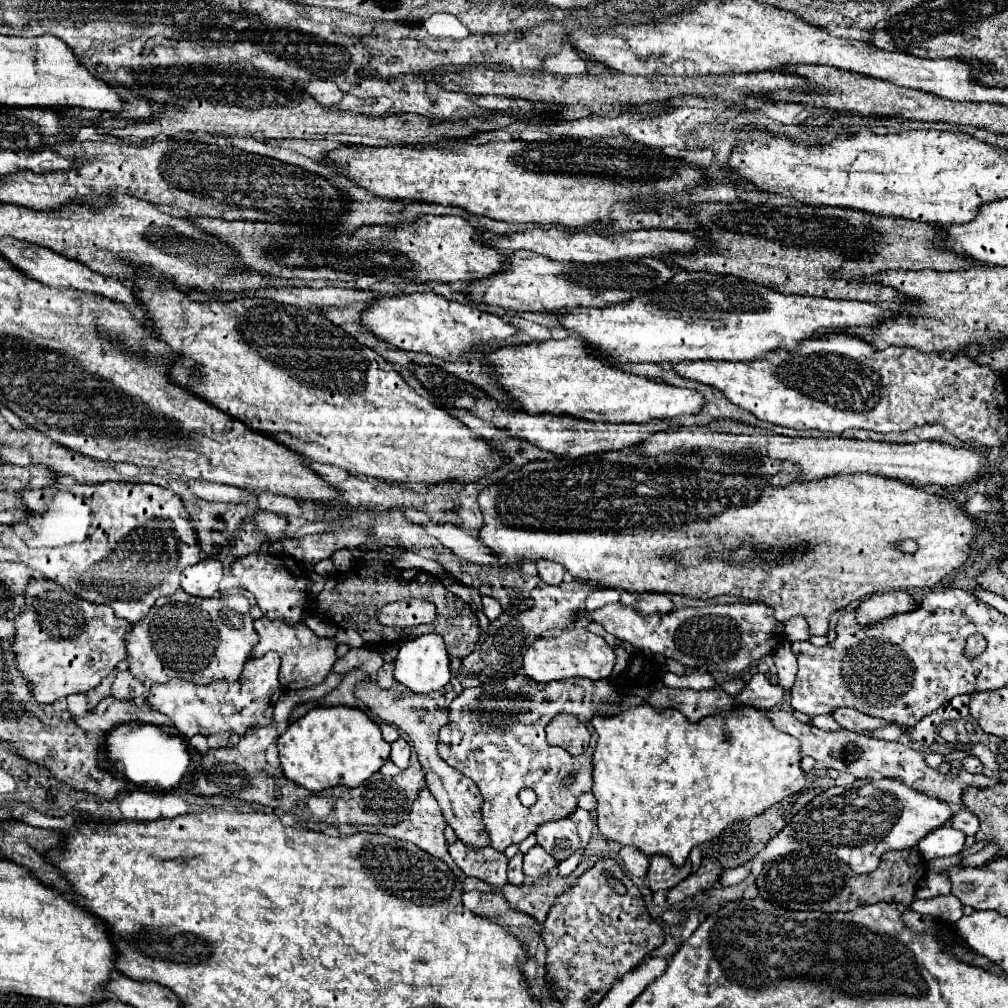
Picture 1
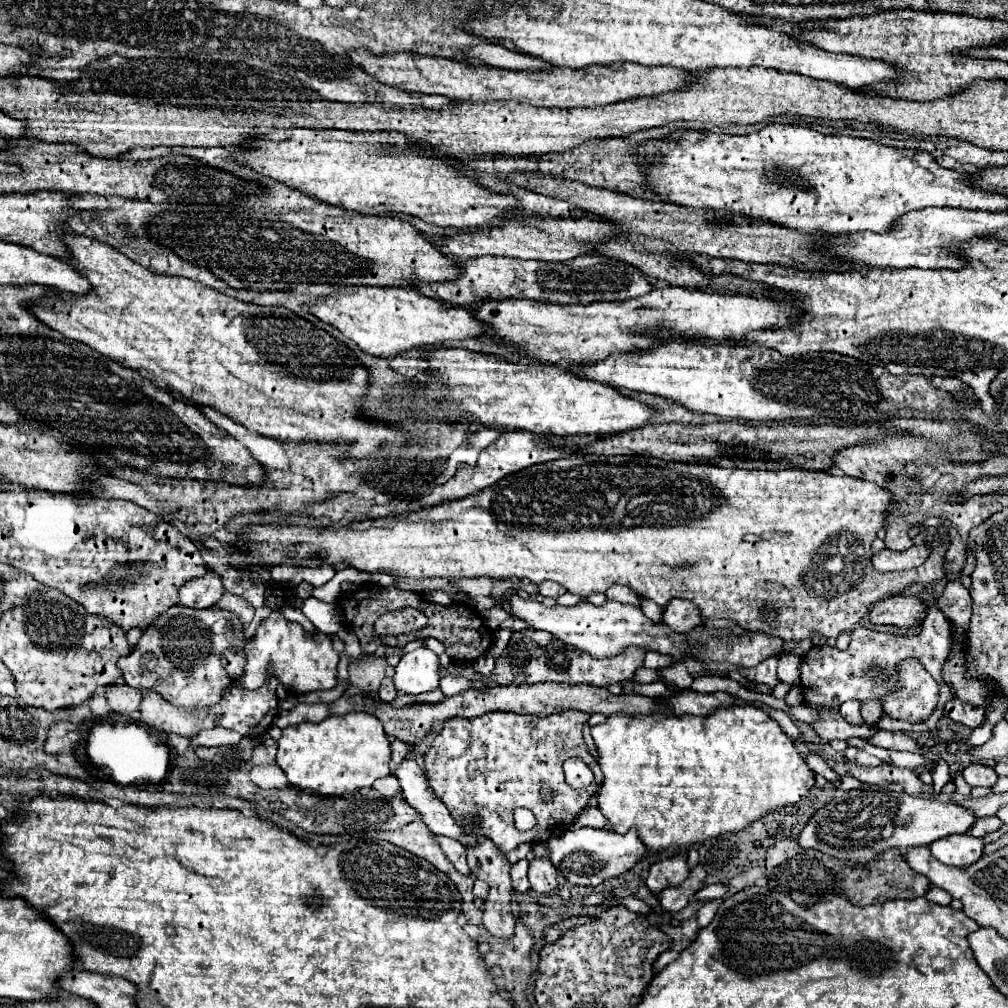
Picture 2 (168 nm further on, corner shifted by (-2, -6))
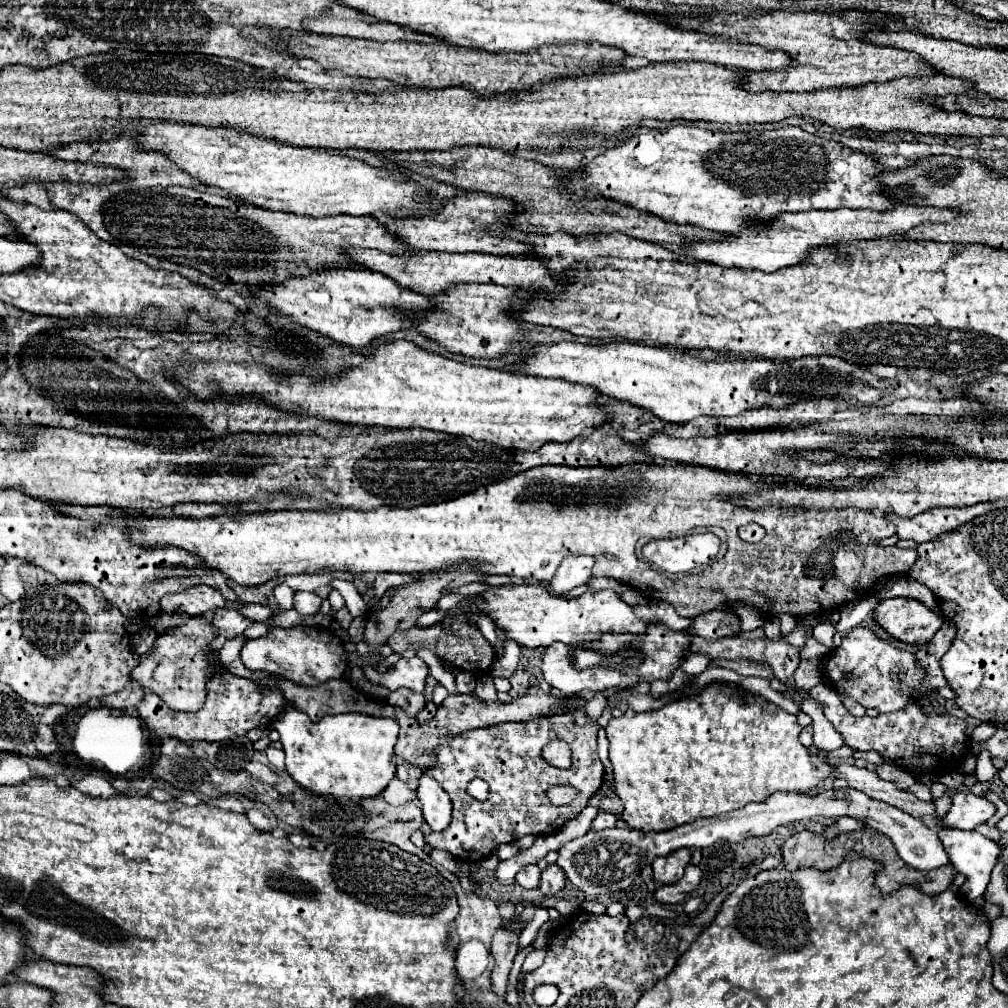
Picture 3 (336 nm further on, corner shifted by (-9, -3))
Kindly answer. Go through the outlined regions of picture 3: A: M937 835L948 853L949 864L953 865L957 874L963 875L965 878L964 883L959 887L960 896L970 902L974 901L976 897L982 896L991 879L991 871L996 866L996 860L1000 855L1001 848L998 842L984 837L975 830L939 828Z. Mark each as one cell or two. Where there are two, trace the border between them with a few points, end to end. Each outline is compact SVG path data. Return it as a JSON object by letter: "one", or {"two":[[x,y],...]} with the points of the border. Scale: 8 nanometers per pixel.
{"A":"one"}

